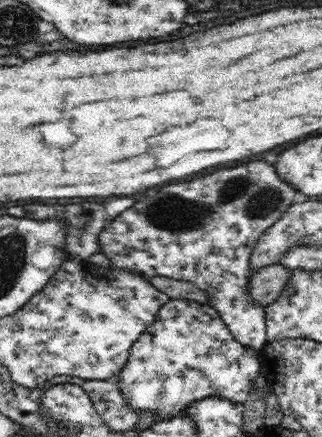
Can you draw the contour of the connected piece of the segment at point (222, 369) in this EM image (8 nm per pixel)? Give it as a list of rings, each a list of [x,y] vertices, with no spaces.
[[[185,298],[170,299],[160,307],[156,320],[140,335],[131,346],[128,362],[118,374],[118,387],[122,397],[134,409],[152,411],[156,420],[171,419],[174,410],[185,410],[190,404],[206,397],[222,397],[235,403],[243,403],[256,377],[262,374],[259,351],[240,344],[230,332],[228,325],[222,321],[220,313],[210,302],[204,304]]]

